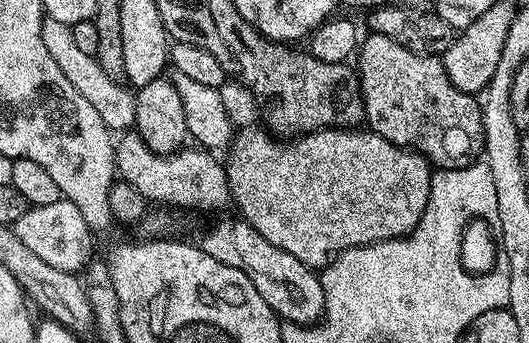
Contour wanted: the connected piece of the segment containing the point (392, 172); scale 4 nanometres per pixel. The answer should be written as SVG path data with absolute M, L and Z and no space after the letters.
M251 126L233 133L225 153L227 190L233 206L238 207L237 215L264 234L272 246L288 250L292 258L300 258L300 262L315 270L329 264L333 257L349 248L404 238L418 224L430 197L432 168L426 157L389 144L377 134L350 135L354 134L342 130L318 130L297 152L294 148L278 149L261 127Z

